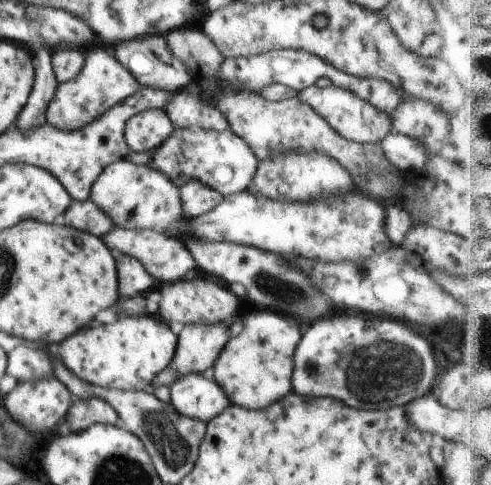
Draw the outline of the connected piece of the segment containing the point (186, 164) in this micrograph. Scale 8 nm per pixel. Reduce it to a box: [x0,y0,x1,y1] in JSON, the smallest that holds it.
[147,126,258,196]

